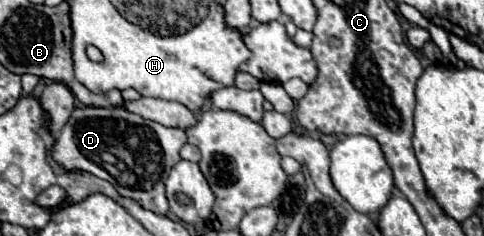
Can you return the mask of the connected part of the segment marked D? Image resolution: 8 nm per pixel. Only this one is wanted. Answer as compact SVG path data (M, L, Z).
M77 107L71 113L65 127L59 131L59 135L55 135L51 157L67 171L87 171L99 179L109 181L121 197L137 201L143 209L153 211L157 215L167 215L169 203L165 197L165 181L173 165L181 161L179 151L185 143L187 143L187 135L179 127L165 127L161 123L143 119L119 107Z

